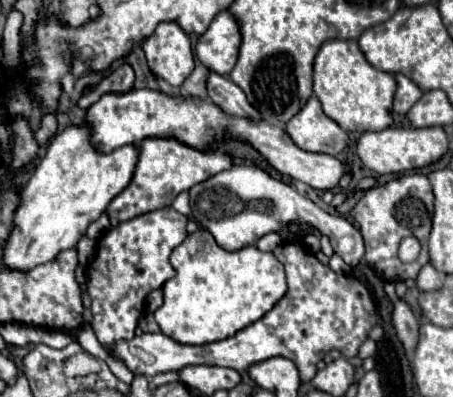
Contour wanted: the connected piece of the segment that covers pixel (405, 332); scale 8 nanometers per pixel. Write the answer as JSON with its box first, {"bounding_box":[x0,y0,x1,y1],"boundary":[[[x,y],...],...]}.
{"bounding_box":[392,299,418,353],"boundary":[[[394,299],[394,313],[392,313],[392,323],[398,333],[398,339],[404,343],[408,353],[416,347],[418,341],[418,321],[410,307],[402,299]]]}

